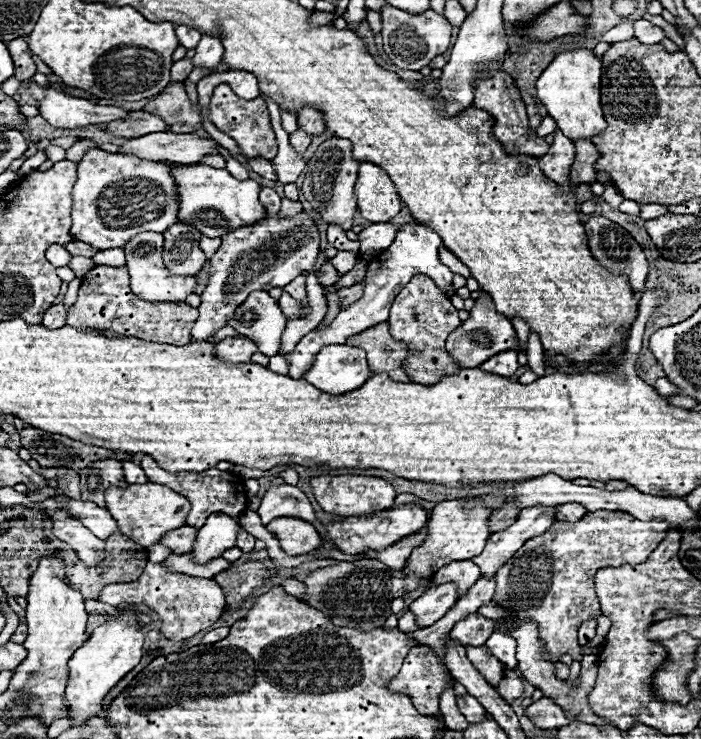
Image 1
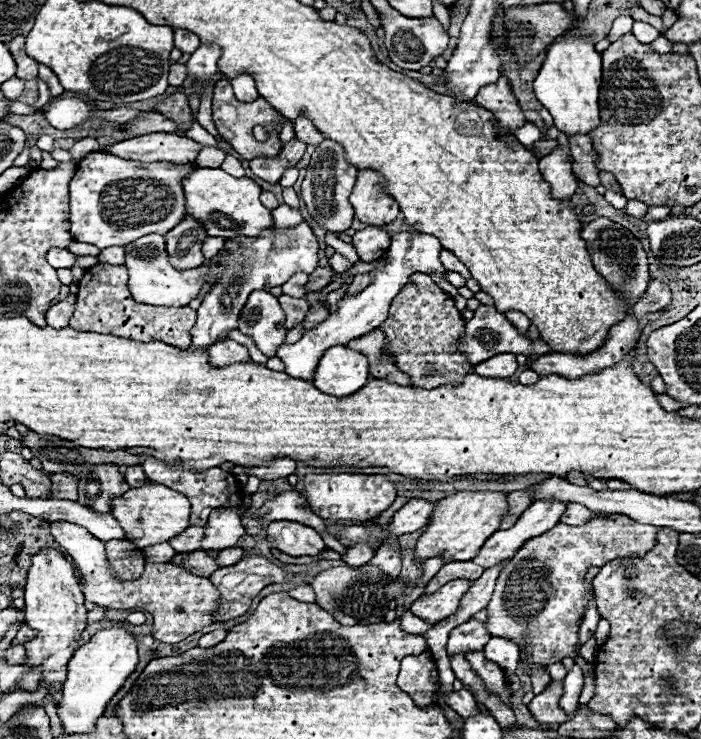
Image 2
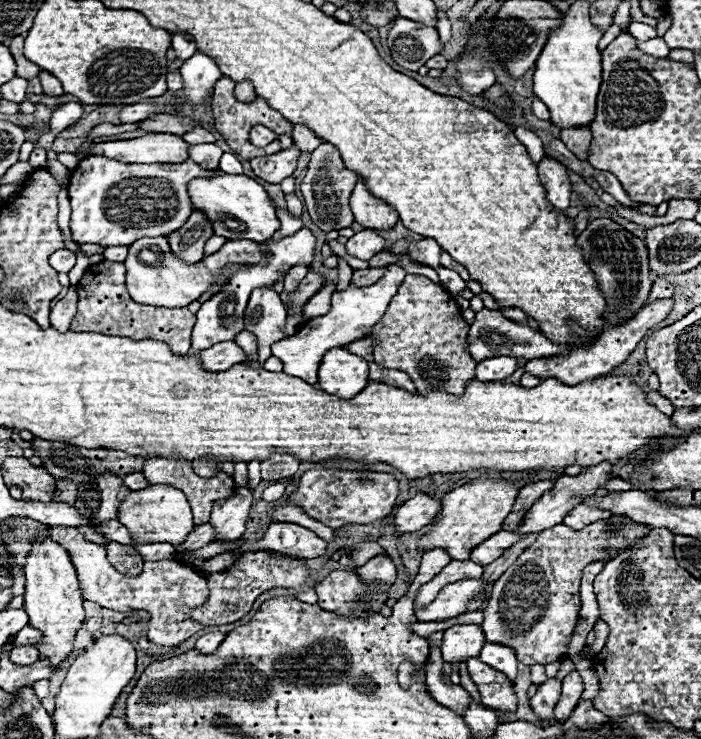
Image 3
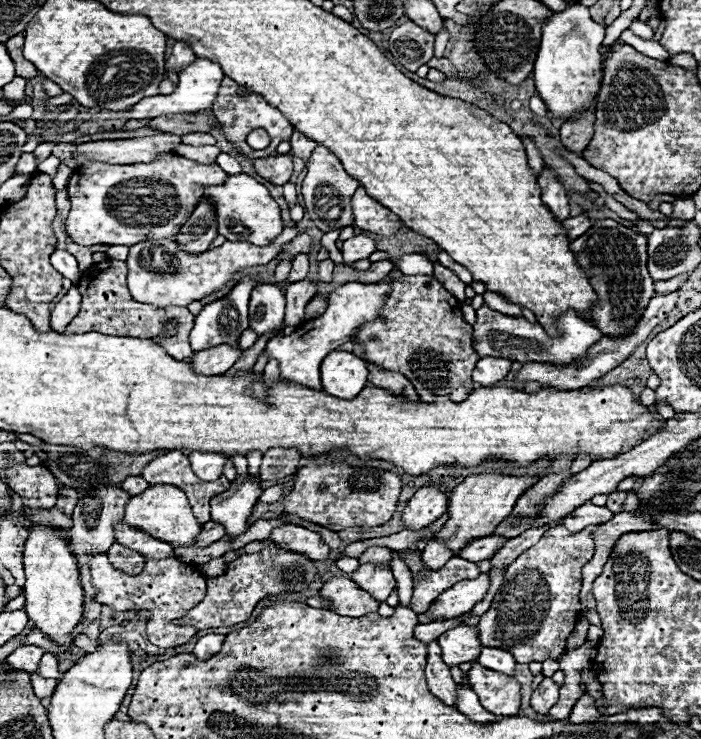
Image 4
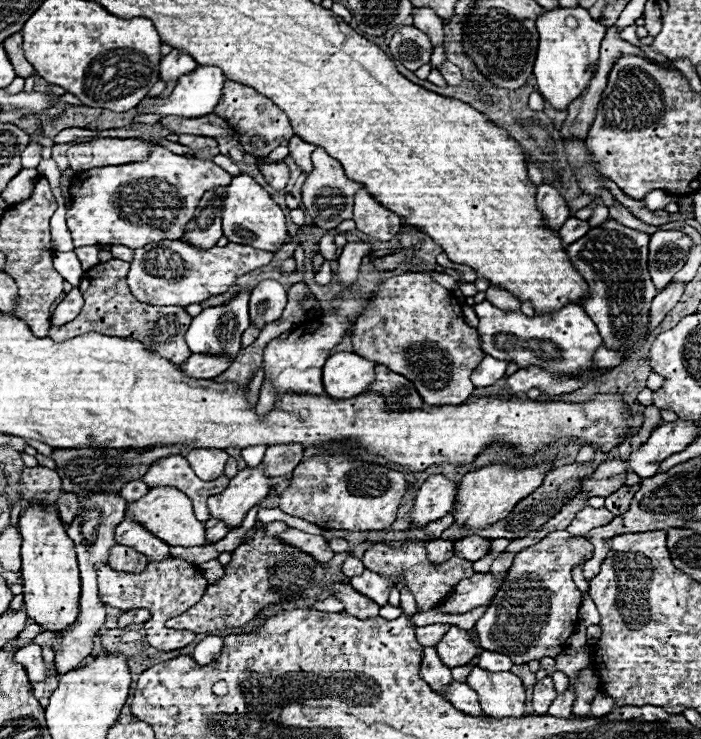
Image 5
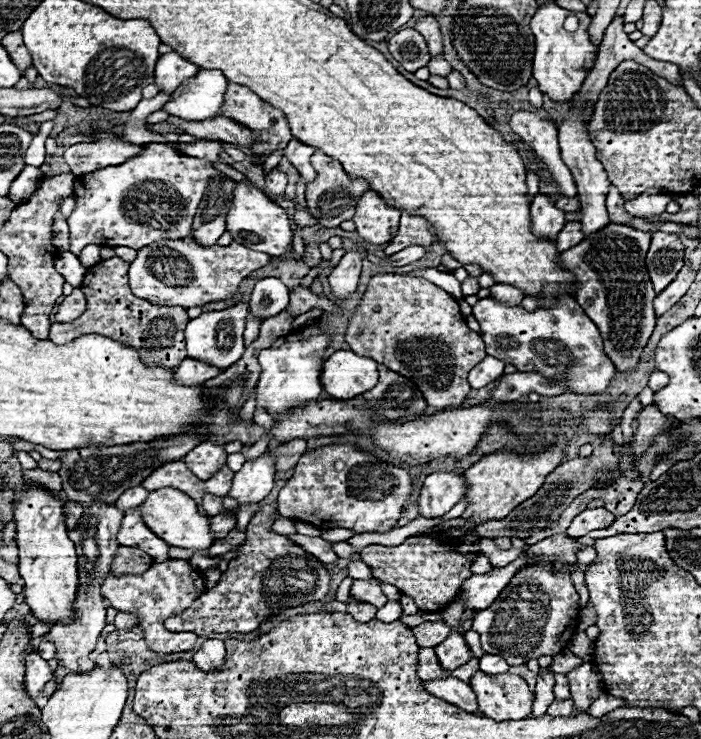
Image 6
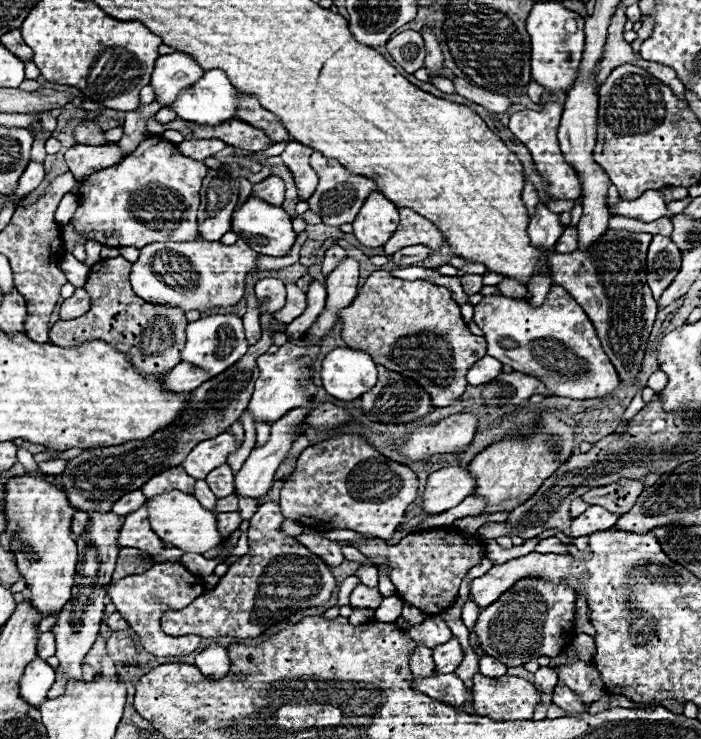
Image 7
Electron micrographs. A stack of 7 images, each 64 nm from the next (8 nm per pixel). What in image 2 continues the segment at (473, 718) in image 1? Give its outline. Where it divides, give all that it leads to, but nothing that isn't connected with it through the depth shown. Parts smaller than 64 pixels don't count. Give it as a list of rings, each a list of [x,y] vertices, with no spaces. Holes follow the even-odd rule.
[[[458,690],[458,692],[448,692],[446,696],[444,696],[444,702],[454,710],[454,712],[458,712],[458,716],[462,716],[462,718],[468,718],[468,716],[472,716],[472,714],[476,714],[478,712],[478,704],[476,704],[476,700],[474,700],[474,696],[468,692],[468,690]]]

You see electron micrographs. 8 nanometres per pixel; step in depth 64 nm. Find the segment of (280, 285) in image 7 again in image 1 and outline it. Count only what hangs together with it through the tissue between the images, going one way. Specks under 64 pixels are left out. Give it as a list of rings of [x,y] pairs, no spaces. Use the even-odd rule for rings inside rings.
[[[256,290],[240,304],[230,326],[244,336],[252,336],[262,354],[276,356],[286,322],[288,320],[280,310],[278,300],[274,300],[268,292]]]

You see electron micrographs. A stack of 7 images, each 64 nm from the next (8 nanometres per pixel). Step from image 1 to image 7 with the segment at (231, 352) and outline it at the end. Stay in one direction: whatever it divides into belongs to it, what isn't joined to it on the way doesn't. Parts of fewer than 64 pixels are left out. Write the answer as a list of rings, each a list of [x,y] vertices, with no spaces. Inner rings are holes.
[[[180,362],[164,376],[164,388],[168,388],[168,392],[192,392],[204,380],[208,380],[206,372],[198,370],[188,362]]]

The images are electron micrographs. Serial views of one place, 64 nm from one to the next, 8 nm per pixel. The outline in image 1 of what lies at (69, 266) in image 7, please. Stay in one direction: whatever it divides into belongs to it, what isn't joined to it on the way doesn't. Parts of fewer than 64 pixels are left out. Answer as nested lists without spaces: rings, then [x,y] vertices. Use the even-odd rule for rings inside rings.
[[[50,244],[46,250],[46,258],[50,264],[54,264],[58,268],[58,266],[68,266],[72,254],[66,248],[62,248],[60,244]]]

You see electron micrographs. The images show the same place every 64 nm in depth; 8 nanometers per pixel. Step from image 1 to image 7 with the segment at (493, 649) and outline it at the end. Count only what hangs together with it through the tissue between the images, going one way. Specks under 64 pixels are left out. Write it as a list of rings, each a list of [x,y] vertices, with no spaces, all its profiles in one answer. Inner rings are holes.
[[[484,656],[480,658],[480,674],[488,676],[488,678],[496,678],[496,676],[504,676],[508,672],[508,666],[504,666],[502,662],[498,662],[492,656]]]

